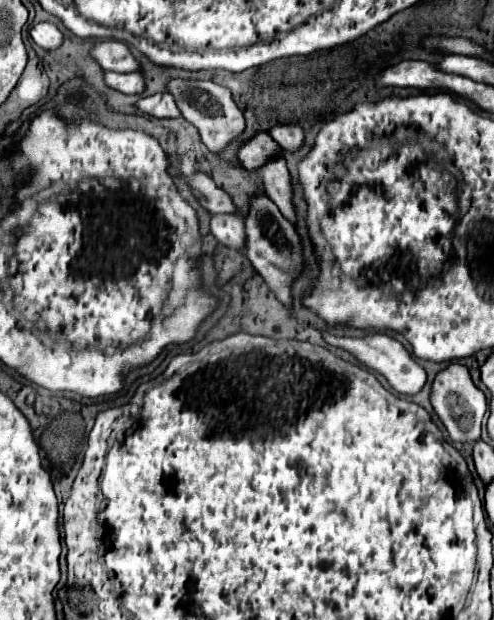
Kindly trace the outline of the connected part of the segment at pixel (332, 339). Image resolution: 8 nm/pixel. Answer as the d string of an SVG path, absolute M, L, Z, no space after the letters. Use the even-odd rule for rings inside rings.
M323 333L323 339L325 339L327 345L349 351L363 365L367 365L369 369L375 369L377 373L381 373L397 393L415 395L423 389L423 385L427 381L427 375L425 375L423 367L419 367L413 361L413 357L407 353L407 349L397 339L393 339L389 335L379 335L377 333L377 335L367 335L367 337L335 337L335 335L329 335L329 333Z

